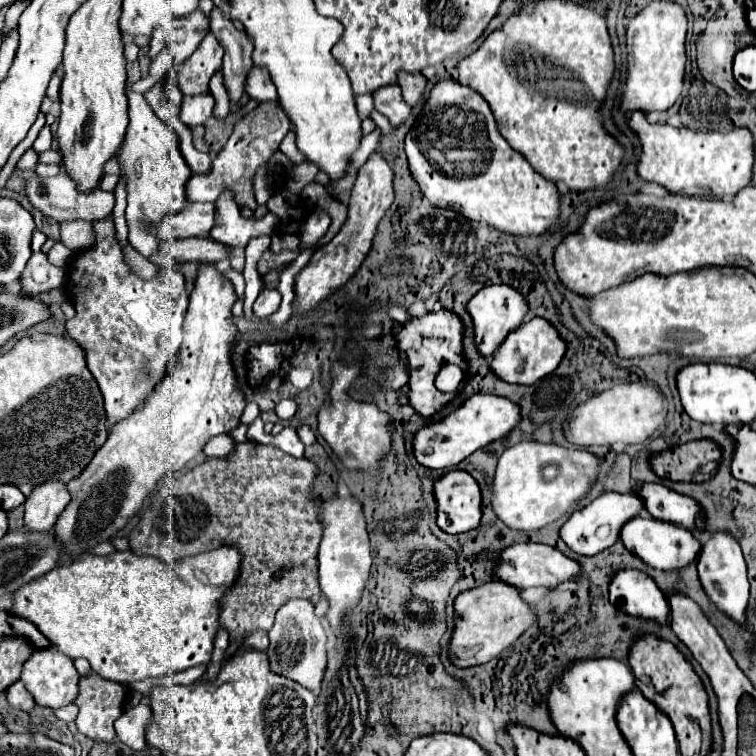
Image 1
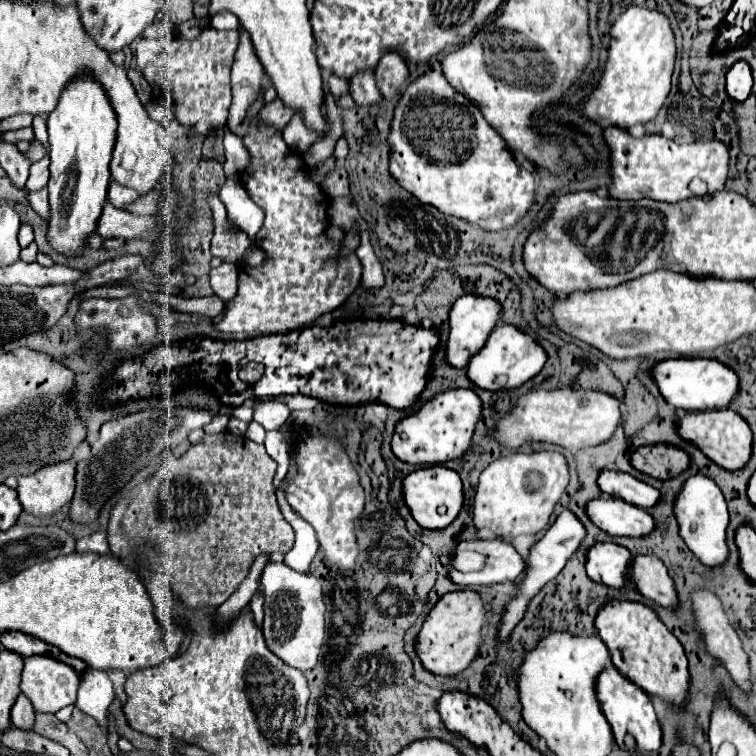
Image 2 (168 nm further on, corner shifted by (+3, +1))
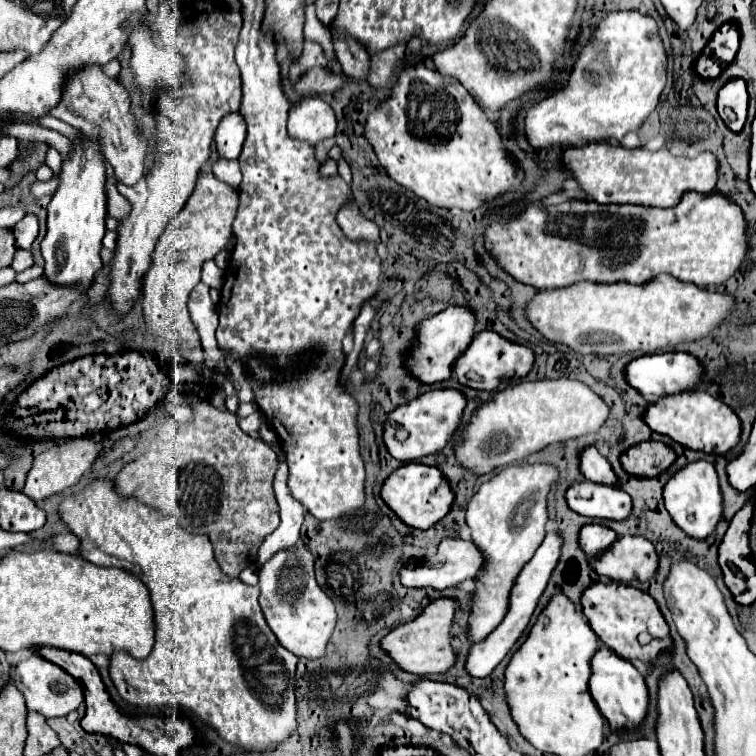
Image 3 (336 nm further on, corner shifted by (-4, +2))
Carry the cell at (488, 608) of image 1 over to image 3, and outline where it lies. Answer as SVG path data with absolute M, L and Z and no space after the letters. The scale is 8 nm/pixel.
M441 597L425 607L425 611L415 617L413 621L399 625L393 629L383 641L381 647L393 657L393 661L415 675L429 675L429 673L447 673L451 665L457 661L457 651L451 645L451 625L455 619L455 613L459 609L459 601L451 597Z

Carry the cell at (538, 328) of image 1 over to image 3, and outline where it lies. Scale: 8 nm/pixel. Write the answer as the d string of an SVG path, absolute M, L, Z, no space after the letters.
M481 331L475 335L475 339L467 347L467 351L455 361L453 371L459 379L459 383L473 387L473 389L493 391L507 379L527 377L529 371L533 369L533 363L535 363L535 353L529 347L513 343L495 331Z

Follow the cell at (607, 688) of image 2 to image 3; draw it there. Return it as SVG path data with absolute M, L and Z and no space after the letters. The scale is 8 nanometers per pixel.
M601 647L593 659L591 659L591 679L589 679L589 691L595 699L599 711L609 721L609 727L613 731L625 731L635 729L643 723L649 709L649 691L645 685L645 679L641 673L633 667L633 663L621 659L615 655L609 647Z

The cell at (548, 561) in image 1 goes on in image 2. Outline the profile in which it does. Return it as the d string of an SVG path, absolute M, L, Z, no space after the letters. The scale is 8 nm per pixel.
M502 538L494 540L462 540L456 544L456 550L474 550L486 556L486 564L478 572L456 572L450 570L448 578L458 586L474 584L496 584L510 580L514 582L524 572L524 558L514 550L512 544Z

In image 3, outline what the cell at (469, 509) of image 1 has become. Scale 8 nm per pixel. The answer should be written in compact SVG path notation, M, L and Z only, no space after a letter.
M405 463L385 479L381 497L409 527L429 529L451 511L451 505L455 501L455 491L449 479L437 467L421 463Z

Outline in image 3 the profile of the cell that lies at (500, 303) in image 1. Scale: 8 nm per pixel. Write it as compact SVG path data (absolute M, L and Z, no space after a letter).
M467 305L447 307L435 317L419 323L415 347L411 349L411 355L407 357L407 367L411 369L411 373L423 383L437 383L437 381L449 379L453 375L451 369L455 361L461 357L467 345L475 339L475 325L477 325L477 315Z

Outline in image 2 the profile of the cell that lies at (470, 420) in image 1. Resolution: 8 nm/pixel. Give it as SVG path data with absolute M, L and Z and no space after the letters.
M446 390L424 402L416 412L398 420L392 436L392 452L396 458L408 464L442 464L446 460L460 458L470 446L474 426L482 410L480 398L472 390Z

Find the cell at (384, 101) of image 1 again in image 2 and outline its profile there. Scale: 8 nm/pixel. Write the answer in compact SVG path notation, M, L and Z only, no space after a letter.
M362 70L362 72L354 74L348 80L348 86L350 86L350 96L360 106L368 106L372 102L380 102L382 100L372 70Z

